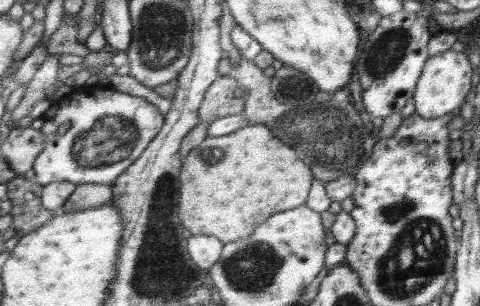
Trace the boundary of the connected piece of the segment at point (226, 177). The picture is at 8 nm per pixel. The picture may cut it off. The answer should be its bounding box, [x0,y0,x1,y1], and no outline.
[182,124,311,245]

